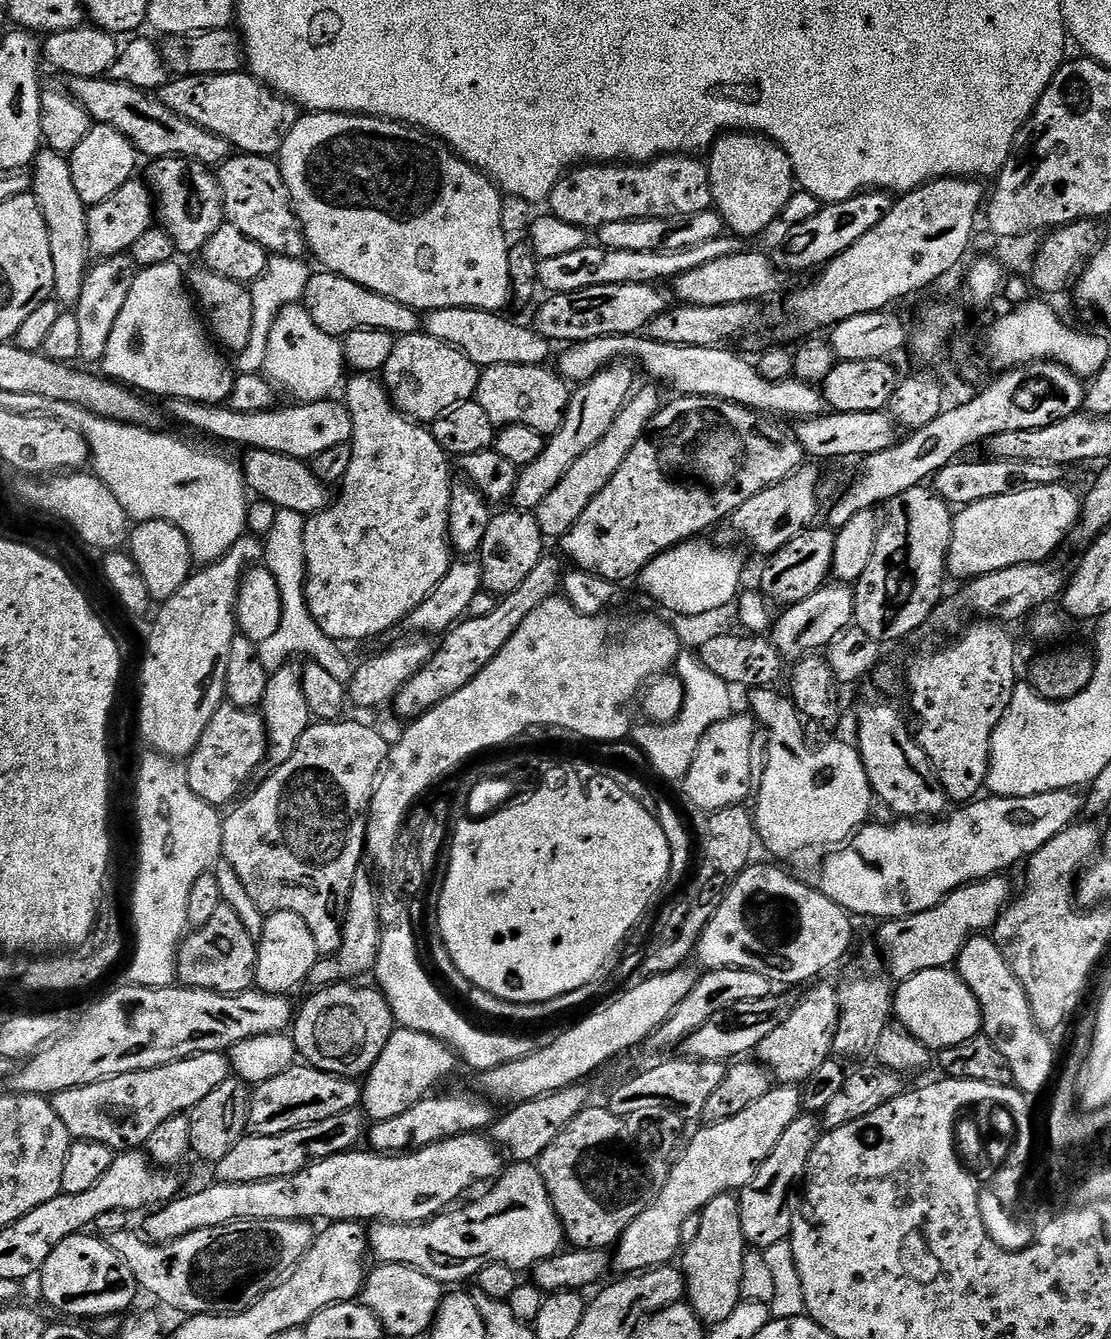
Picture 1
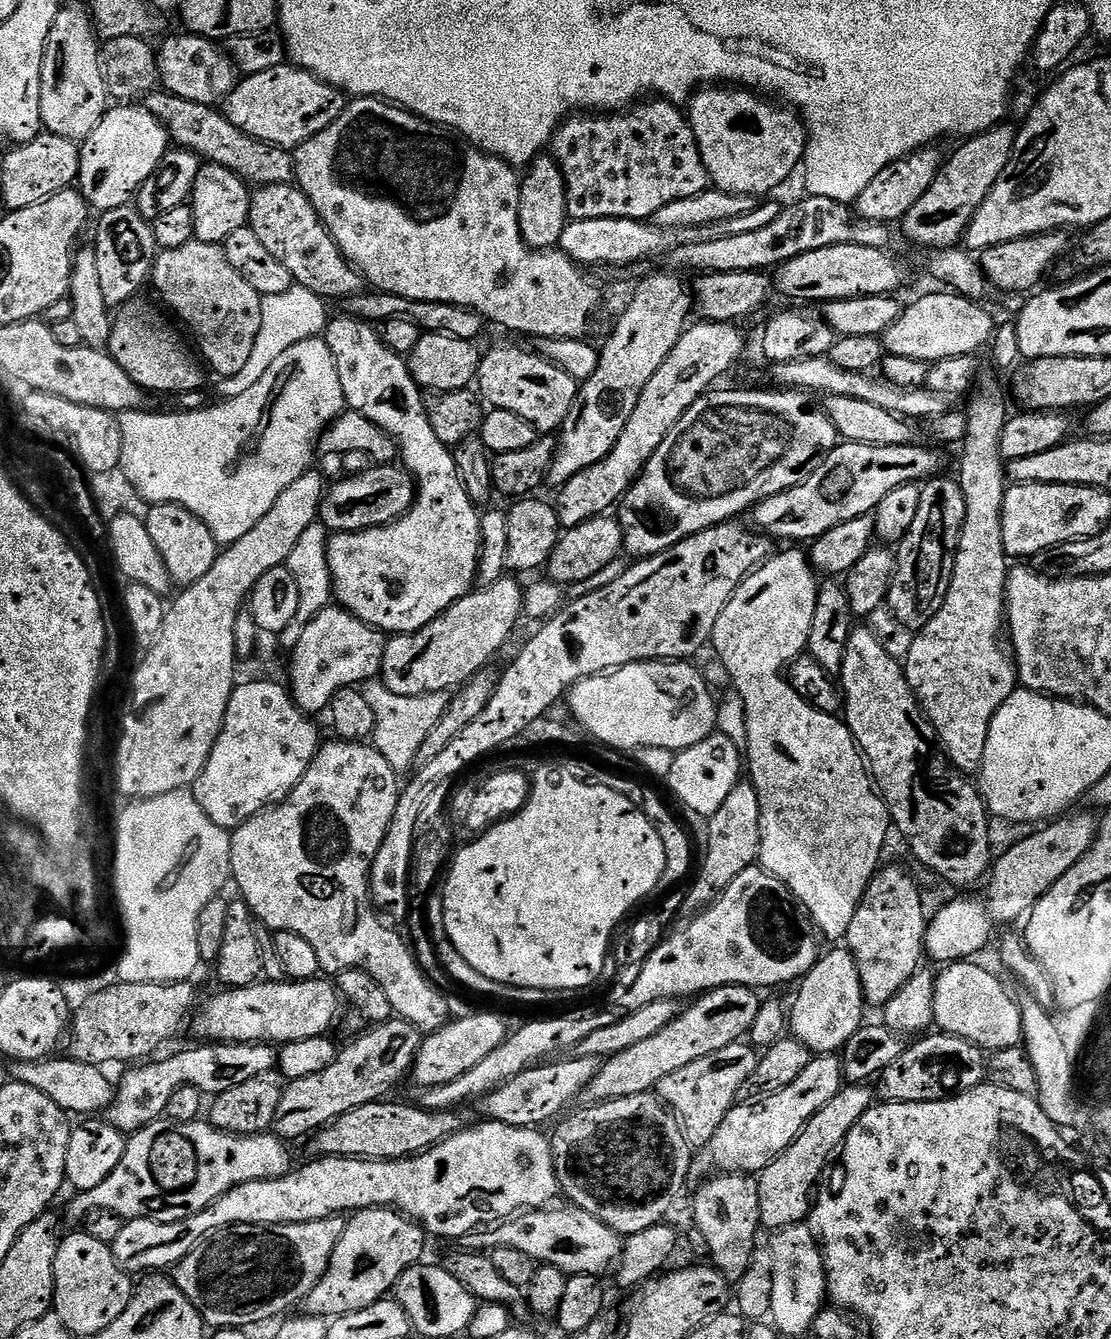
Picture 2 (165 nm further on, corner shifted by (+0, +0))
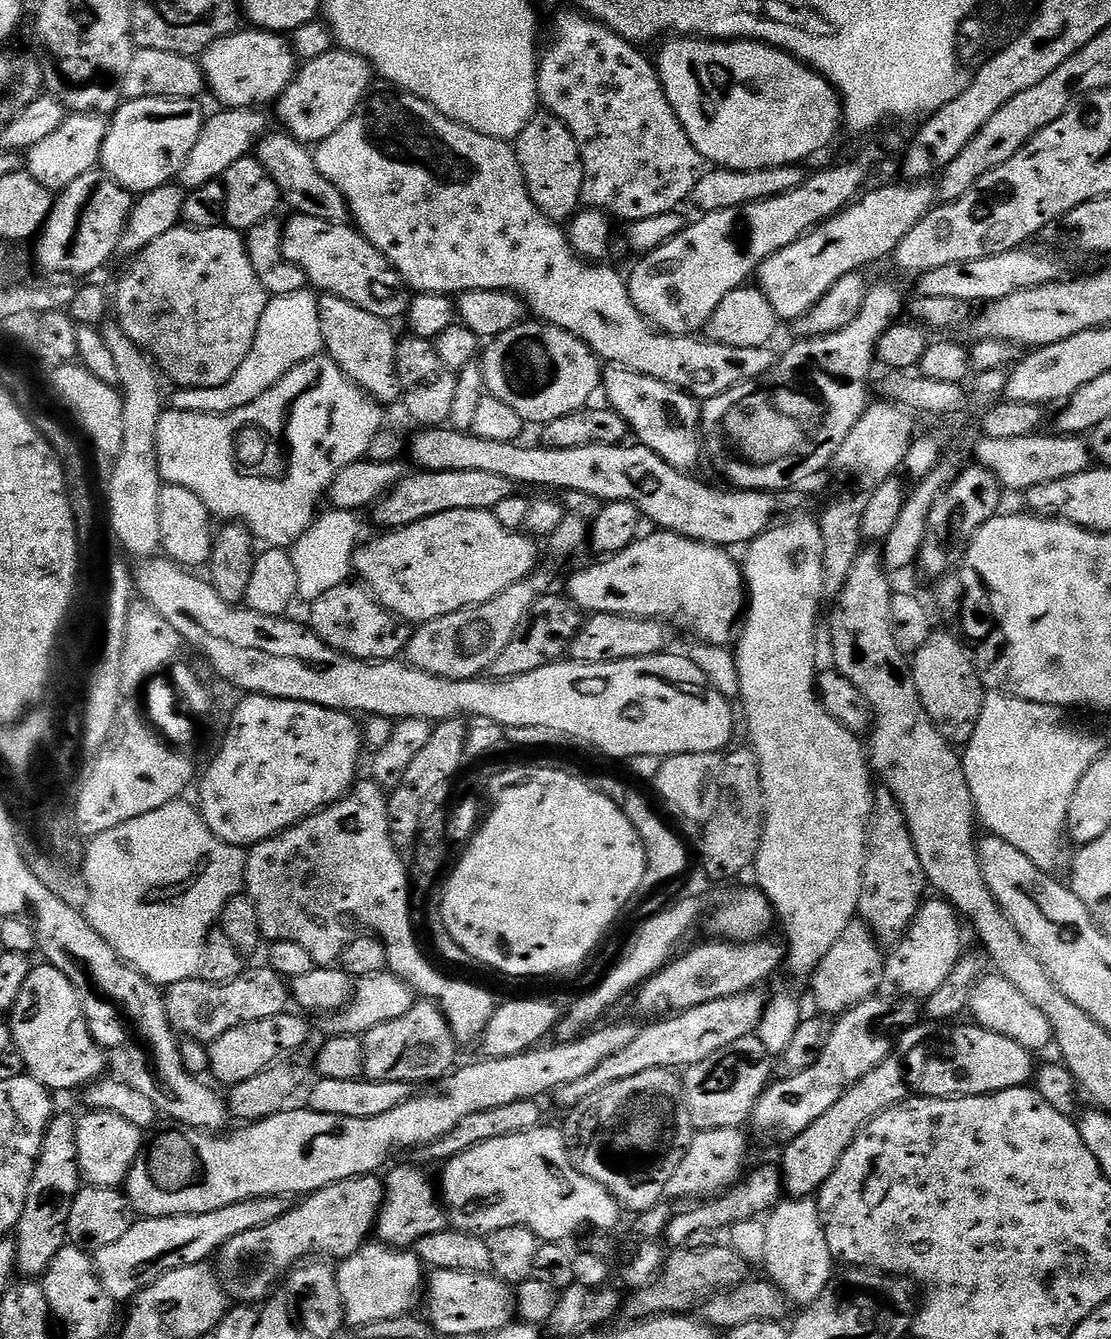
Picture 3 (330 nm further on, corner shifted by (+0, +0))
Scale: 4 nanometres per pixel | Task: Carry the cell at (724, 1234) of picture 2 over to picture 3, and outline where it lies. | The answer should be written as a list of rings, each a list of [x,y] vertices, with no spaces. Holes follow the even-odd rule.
[[[744,1128],[697,1131],[682,1162],[678,1162],[674,1174],[670,1174],[666,1182],[665,1197],[672,1202],[677,1202],[676,1200],[696,1202],[701,1198],[716,1198],[725,1190],[732,1189],[735,1184],[740,1183],[746,1172],[744,1155],[748,1152],[748,1140],[744,1134],[746,1134]]]

